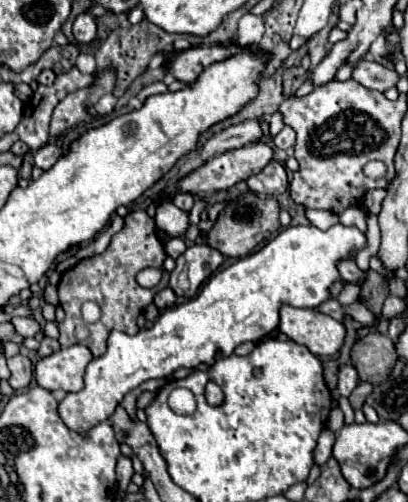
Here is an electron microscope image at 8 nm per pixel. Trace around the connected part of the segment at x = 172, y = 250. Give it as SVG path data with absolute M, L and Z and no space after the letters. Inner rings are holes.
M173 237L173 239L169 239L169 241L165 243L165 252L169 257L173 257L173 259L177 259L185 249L187 249L187 245L185 245L185 241L179 239L179 237Z

